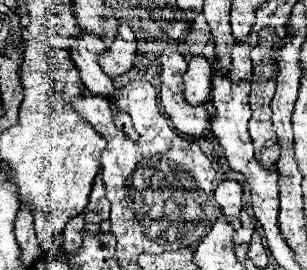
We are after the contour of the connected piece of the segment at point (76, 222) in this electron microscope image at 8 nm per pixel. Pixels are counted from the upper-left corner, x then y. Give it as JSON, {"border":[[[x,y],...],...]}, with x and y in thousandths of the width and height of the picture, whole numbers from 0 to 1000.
{"border":[[[270,793],[231,807],[205,852],[205,926],[212,933],[238,933],[264,911],[264,889],[270,889],[270,837],[277,837],[277,815],[270,815]]]}

